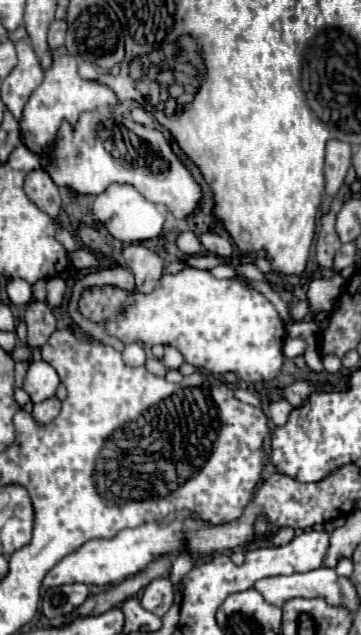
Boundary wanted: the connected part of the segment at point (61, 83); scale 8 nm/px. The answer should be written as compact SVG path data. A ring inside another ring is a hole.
M73 55L55 57L53 65L45 71L43 83L31 93L29 101L23 107L23 117L21 117L19 125L21 125L21 135L25 139L25 145L29 149L33 149L33 145L35 145L37 153L47 153L49 145L55 141L57 129L63 119L73 123L73 121L77 121L79 113L83 113L83 111L91 111L91 109L115 105L115 103L117 103L117 97L109 87L105 87L97 81L85 81L79 77L77 59Z

